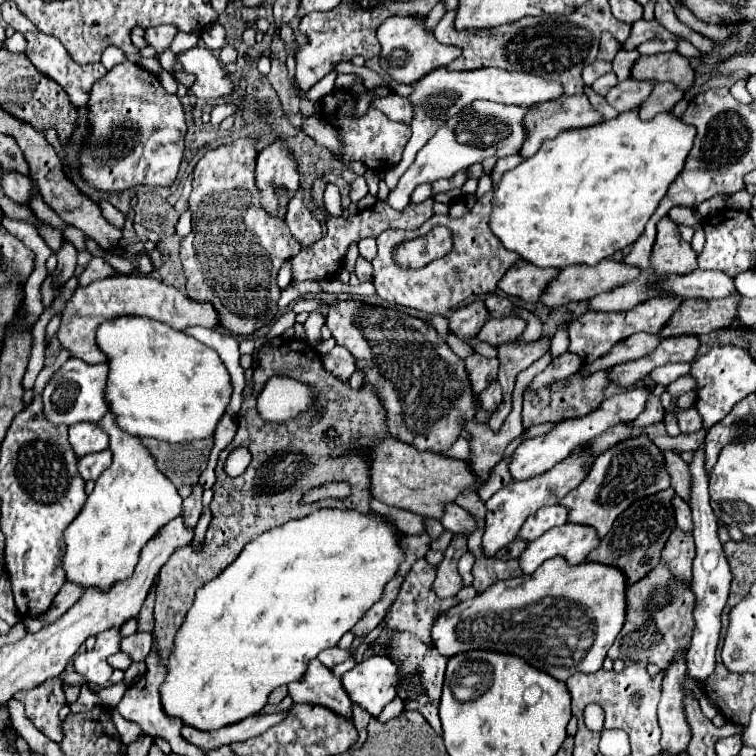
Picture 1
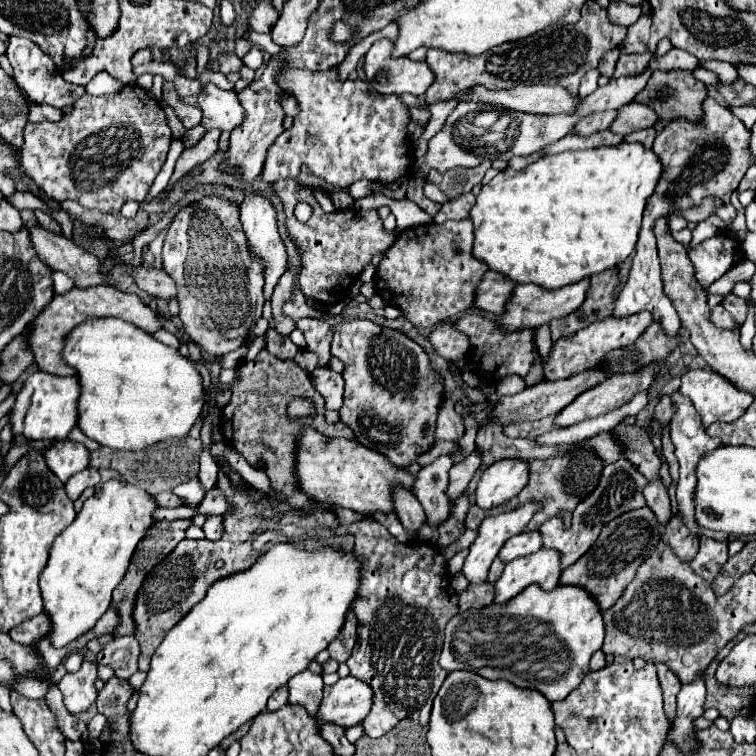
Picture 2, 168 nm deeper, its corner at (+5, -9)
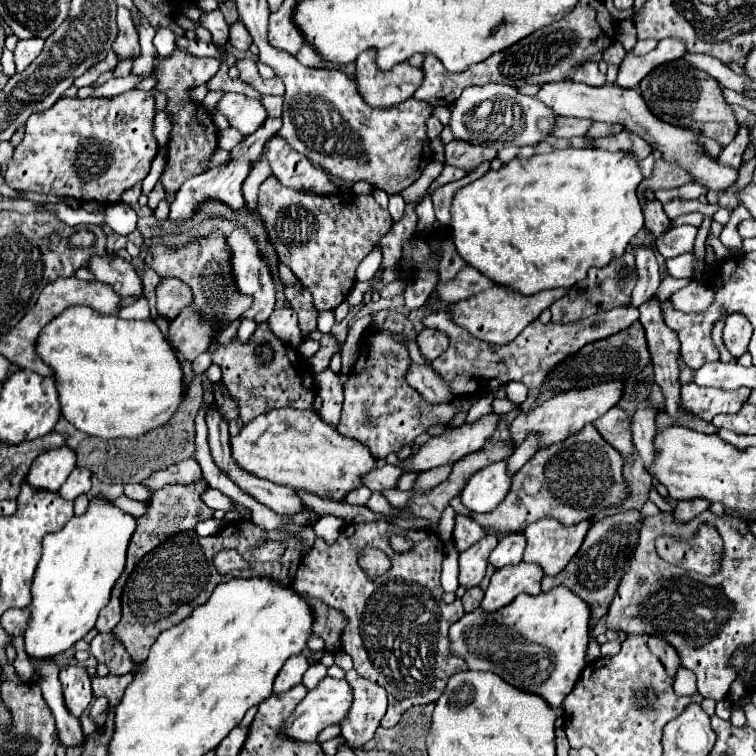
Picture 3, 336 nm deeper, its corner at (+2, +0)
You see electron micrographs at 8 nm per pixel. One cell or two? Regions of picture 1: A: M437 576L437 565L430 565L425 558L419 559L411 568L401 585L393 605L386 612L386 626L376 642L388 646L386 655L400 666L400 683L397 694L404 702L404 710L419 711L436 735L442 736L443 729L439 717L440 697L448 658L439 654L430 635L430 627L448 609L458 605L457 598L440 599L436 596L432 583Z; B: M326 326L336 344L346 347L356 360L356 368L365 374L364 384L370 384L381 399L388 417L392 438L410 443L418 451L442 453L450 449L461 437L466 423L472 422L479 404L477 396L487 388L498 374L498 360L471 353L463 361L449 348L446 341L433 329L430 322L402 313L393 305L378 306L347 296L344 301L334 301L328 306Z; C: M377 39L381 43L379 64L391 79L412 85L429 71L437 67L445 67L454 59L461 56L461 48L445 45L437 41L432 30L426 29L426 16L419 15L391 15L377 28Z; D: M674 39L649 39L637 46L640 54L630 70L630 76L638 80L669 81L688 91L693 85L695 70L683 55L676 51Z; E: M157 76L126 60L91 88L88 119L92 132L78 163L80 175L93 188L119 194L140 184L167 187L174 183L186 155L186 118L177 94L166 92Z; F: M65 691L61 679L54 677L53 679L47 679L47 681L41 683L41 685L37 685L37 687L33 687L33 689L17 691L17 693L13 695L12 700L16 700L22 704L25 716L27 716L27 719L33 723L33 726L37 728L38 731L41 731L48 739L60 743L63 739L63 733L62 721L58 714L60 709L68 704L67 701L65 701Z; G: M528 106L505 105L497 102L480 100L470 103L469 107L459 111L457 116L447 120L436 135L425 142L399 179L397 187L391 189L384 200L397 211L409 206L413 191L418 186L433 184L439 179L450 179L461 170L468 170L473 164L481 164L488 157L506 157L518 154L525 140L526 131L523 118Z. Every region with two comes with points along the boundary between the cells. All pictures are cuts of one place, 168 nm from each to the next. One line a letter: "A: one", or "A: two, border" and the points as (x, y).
A: one
B: two, border (464, 361), (464, 366), (469, 373), (471, 388), (476, 396)
C: one
D: two, border (675, 51), (657, 52), (640, 55)
E: one
F: one
G: one

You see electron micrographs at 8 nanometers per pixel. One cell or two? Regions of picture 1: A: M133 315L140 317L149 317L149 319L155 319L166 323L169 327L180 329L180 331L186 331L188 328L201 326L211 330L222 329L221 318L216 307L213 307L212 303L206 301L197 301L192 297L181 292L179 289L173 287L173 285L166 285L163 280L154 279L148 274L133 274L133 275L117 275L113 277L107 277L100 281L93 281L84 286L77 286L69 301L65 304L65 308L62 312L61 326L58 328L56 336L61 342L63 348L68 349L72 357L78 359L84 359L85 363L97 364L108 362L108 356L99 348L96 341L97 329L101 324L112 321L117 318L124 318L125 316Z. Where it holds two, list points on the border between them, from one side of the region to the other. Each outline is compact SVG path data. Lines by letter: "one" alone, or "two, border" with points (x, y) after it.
A: one

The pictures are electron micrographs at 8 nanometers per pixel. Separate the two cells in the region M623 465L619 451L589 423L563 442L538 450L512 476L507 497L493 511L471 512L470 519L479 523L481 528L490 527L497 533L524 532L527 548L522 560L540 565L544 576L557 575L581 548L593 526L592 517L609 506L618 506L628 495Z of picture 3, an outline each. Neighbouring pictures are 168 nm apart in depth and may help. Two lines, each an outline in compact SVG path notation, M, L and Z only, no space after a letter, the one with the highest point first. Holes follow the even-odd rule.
M592 423L584 425L579 432L570 435L563 442L553 443L537 451L519 469L515 476L512 476L511 490L507 497L487 513L471 512L470 519L481 525L481 528L490 527L497 533L518 533L524 532L531 523L539 522L543 518L551 518L571 526L589 518L595 517L599 511L609 506L618 506L628 495L628 488L624 484L622 469L624 460L619 451L609 445L599 431L595 430Z
M551 518L531 523L524 530L527 548L522 560L540 565L544 576L557 575L577 554L593 523L593 518L571 526Z

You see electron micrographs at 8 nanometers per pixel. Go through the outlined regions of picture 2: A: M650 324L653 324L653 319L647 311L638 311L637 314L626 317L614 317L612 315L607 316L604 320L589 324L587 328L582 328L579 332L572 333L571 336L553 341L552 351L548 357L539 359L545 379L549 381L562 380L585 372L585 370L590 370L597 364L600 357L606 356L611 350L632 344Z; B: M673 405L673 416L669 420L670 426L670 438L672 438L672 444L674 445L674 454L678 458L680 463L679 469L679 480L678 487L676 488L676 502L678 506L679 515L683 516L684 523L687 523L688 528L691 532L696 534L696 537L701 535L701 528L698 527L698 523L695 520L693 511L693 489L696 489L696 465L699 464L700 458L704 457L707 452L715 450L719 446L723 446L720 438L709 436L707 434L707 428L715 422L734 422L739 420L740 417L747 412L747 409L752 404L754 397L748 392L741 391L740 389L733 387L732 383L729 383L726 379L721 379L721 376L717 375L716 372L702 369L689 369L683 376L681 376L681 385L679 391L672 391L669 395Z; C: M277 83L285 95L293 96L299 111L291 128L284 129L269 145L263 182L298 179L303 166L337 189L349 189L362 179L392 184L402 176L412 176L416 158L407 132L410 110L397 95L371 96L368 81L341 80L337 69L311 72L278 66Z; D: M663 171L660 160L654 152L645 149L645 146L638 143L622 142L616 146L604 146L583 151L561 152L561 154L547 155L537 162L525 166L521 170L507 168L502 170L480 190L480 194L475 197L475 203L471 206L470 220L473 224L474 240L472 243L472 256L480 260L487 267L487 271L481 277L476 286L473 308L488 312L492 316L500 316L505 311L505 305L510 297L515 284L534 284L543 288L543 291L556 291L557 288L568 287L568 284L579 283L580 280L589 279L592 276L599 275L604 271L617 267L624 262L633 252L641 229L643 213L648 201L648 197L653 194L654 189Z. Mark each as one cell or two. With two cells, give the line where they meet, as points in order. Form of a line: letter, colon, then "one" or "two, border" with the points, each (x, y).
A: one
B: two, border (678, 391), (689, 399), (700, 416), (702, 425), (706, 429)
C: one
D: two, border (488, 270), (497, 271), (515, 283)

